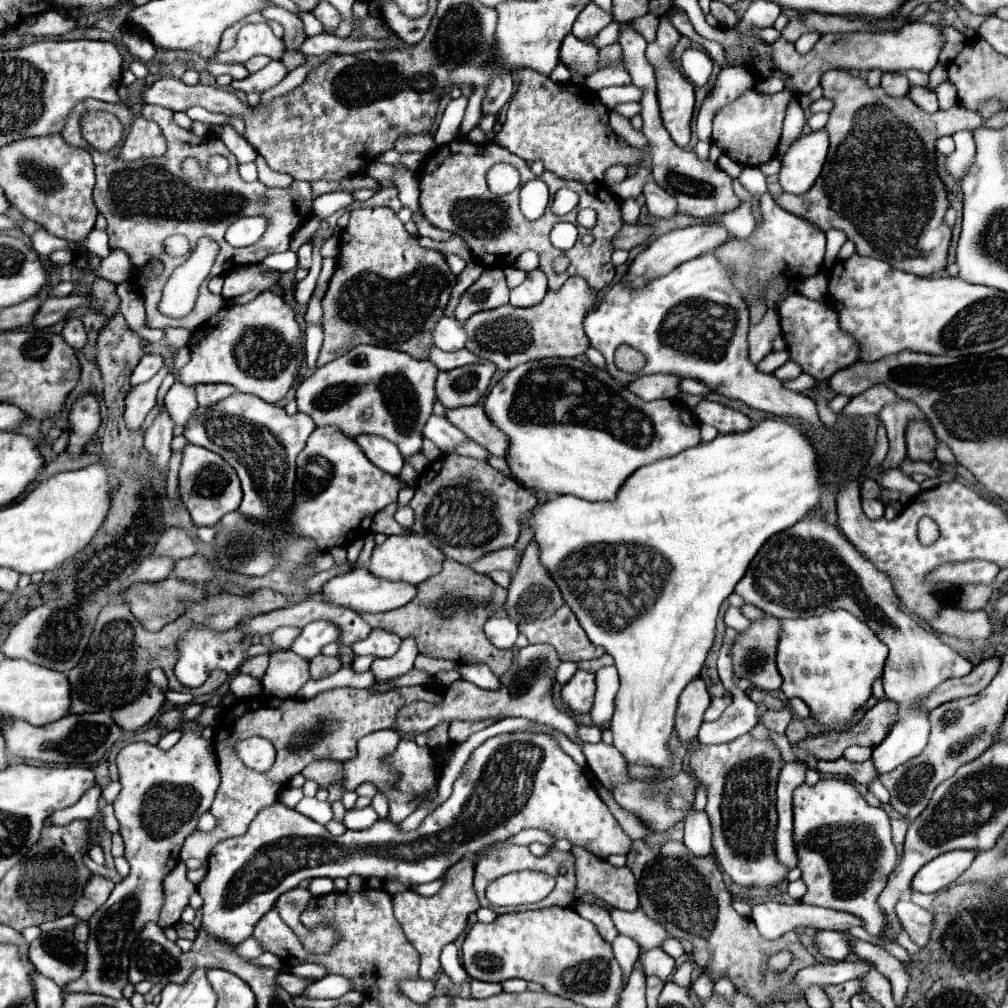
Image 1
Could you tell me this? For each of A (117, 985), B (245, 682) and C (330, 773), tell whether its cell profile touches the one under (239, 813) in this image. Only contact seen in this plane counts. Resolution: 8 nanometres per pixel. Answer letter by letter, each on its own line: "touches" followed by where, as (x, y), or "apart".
A: touches (219, 773)
B: touches (249, 697)
C: touches (332, 759)

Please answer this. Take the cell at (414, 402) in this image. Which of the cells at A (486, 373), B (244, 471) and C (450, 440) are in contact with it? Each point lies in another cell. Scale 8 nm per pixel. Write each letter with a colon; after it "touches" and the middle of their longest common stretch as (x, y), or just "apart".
A: touches (435, 384)
B: touches (308, 416)
C: touches (424, 425)

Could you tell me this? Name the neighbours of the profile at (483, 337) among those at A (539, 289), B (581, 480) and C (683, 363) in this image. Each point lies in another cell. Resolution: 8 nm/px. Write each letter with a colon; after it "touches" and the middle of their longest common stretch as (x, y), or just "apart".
A: touches (528, 306)
B: touches (542, 358)
C: touches (583, 324)

